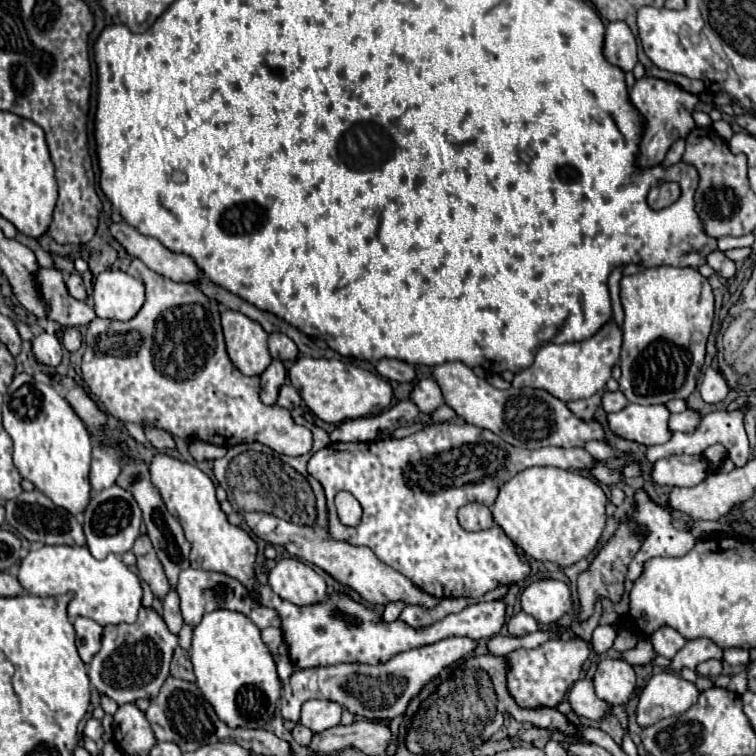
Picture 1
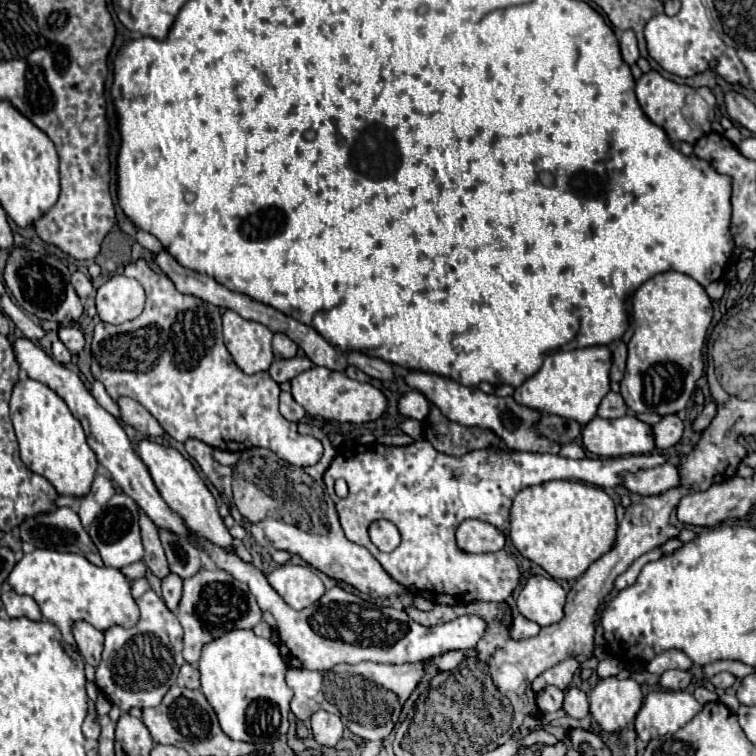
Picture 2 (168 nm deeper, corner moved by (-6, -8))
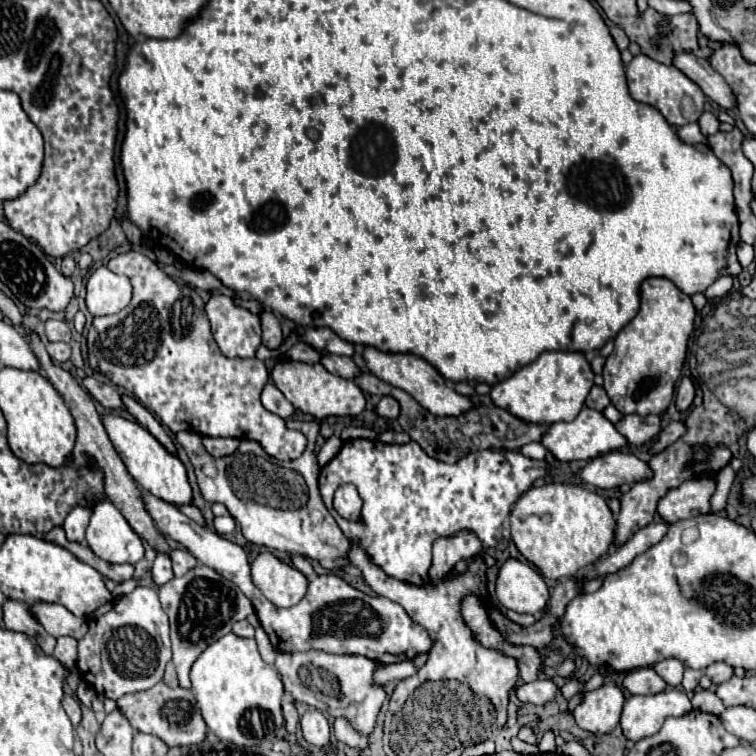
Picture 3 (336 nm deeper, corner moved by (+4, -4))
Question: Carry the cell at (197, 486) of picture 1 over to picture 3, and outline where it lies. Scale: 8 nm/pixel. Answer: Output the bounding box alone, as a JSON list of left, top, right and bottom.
[101,413,191,505]

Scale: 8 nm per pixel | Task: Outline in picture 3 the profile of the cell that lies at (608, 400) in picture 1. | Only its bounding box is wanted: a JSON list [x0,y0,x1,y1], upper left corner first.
[585,385,611,411]

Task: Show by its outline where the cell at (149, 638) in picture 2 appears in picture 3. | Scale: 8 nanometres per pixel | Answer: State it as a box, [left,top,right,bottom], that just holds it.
[77,587,171,699]

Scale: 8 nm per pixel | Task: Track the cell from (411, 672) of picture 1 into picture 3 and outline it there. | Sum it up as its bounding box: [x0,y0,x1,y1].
[275,651,385,735]

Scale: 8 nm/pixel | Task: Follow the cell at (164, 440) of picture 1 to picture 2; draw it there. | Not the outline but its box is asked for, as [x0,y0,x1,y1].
[119,397,165,439]

